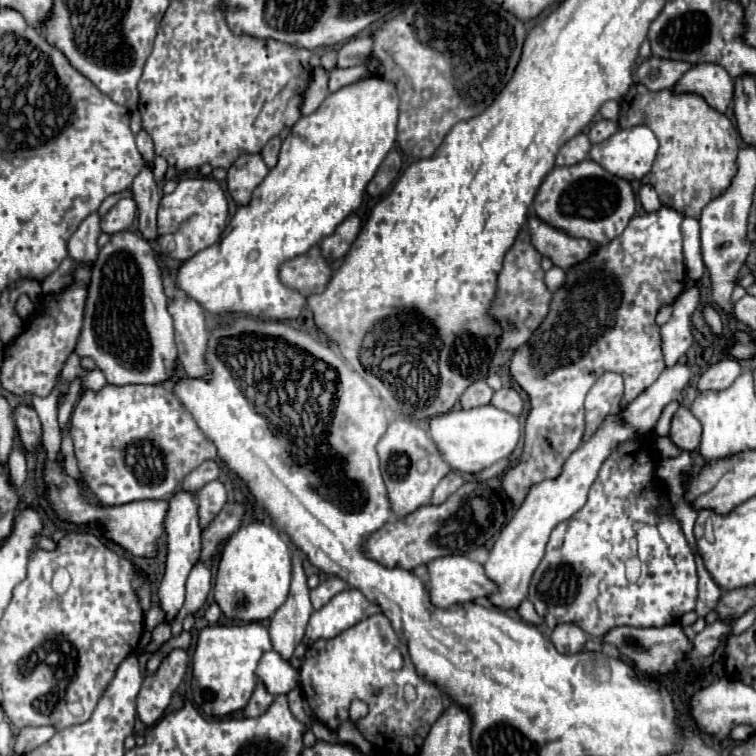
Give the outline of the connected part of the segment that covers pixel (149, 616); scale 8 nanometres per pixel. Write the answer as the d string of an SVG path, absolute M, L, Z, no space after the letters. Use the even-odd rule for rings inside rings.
M156 604L156 606L152 606L152 608L146 612L146 616L144 616L144 626L146 626L148 632L152 632L162 620L164 620L164 612L160 612L160 606Z

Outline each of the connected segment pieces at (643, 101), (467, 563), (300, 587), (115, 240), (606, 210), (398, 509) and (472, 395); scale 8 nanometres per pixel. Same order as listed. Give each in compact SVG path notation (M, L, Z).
M634 84L620 102L618 124L620 128L638 124L652 128L660 142L660 150L642 184L652 184L660 202L676 208L684 216L698 220L702 208L720 196L736 174L736 152L740 148L738 130L698 94L674 94L672 90L650 92L642 84Z
M444 556L428 562L428 580L426 580L426 592L430 596L430 602L436 608L448 608L452 604L470 602L480 596L488 596L496 590L496 584L488 580L482 564L468 560L466 556Z
M292 556L292 586L288 600L270 618L270 640L282 658L290 660L294 648L302 642L308 618L312 614L310 588L306 584L306 574L302 568L302 558Z
M116 232L100 250L92 270L84 326L76 354L92 358L104 372L108 384L160 384L174 380L178 352L174 344L172 316L166 310L168 298L162 286L154 246L136 232Z
M582 160L574 166L556 166L540 184L532 208L544 222L566 230L570 236L608 244L624 232L634 216L634 192L628 180L612 176L592 160Z
M398 418L394 420L386 434L376 444L376 452L380 456L380 470L382 478L388 490L390 510L394 516L404 518L418 510L420 506L426 506L430 502L430 496L436 488L436 484L452 472L452 468L442 460L436 444L428 436L428 432L418 426L410 418Z
M476 380L476 382L470 384L470 386L466 388L466 392L462 394L462 398L460 398L462 408L476 408L476 406L490 404L492 392L494 392L494 390L492 390L484 380Z

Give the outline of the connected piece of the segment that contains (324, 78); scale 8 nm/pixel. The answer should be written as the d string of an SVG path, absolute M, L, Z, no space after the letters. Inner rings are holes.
M316 66L314 72L312 72L310 86L308 86L306 94L304 94L302 108L300 108L302 116L312 114L324 102L326 96L328 96L328 72L322 66Z

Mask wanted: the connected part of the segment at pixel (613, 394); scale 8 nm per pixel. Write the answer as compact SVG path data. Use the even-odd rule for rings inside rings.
M606 372L604 376L600 376L596 380L596 384L590 388L590 392L586 394L586 430L582 436L582 442L590 440L594 436L594 432L602 426L602 422L606 420L606 416L610 414L618 414L620 412L620 396L622 396L624 384L622 384L622 376L614 374L614 372Z

